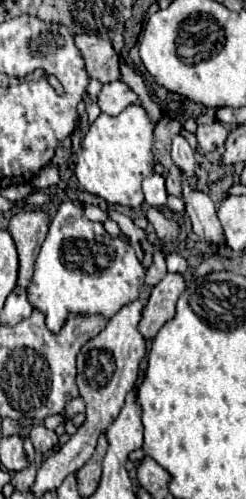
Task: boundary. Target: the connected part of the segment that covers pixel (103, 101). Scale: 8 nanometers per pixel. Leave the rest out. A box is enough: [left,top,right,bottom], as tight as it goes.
[97,81,137,117]

